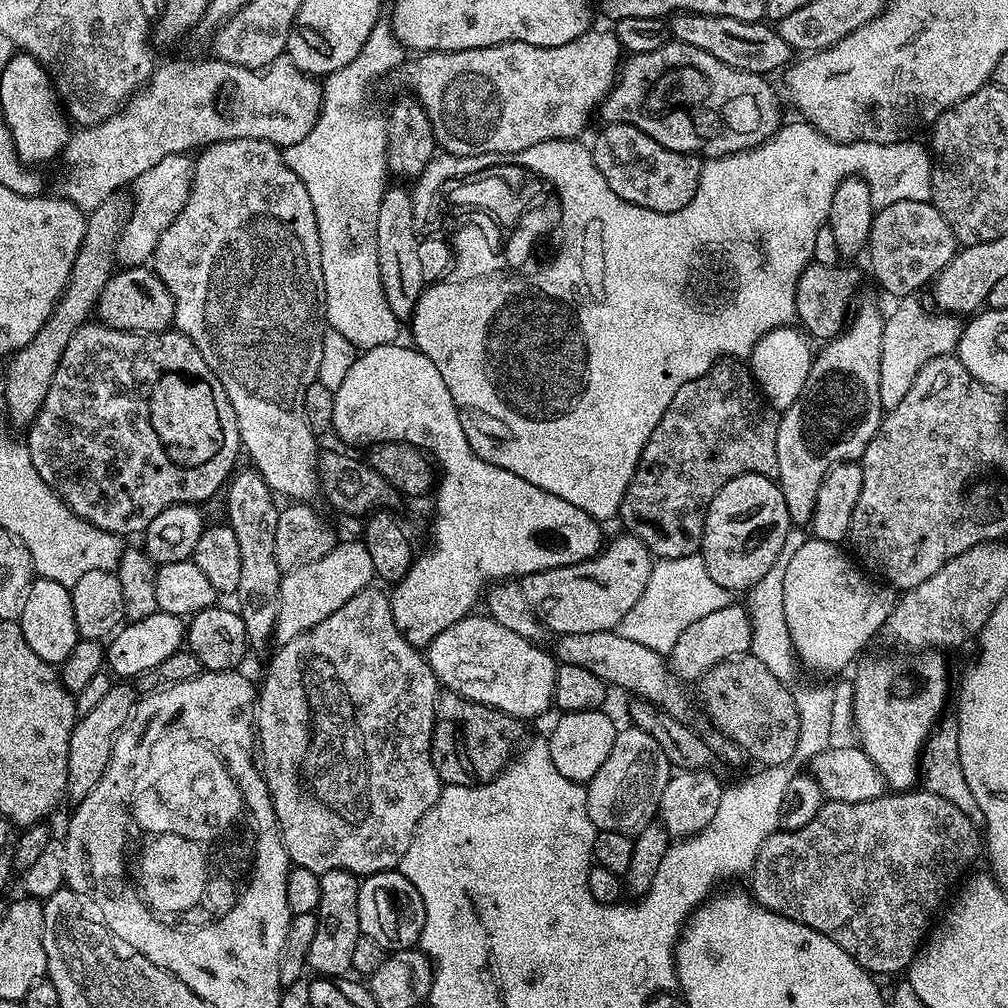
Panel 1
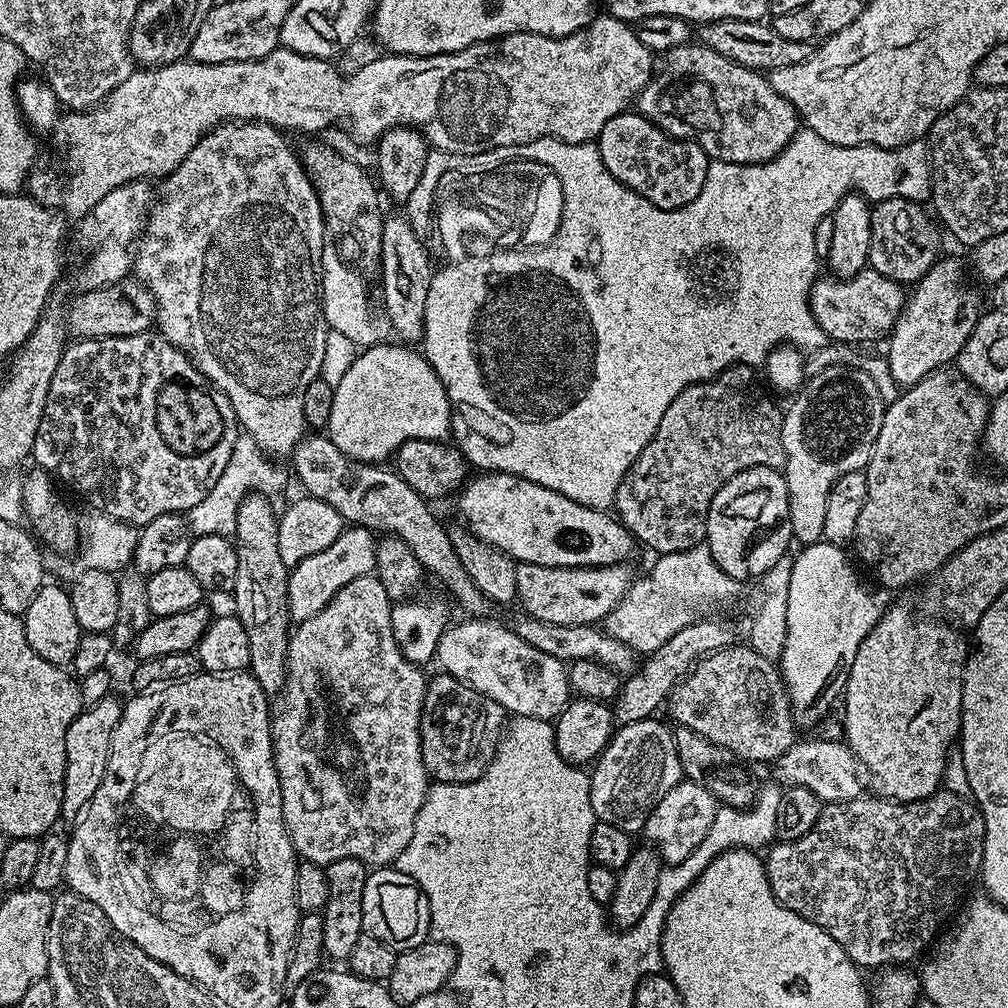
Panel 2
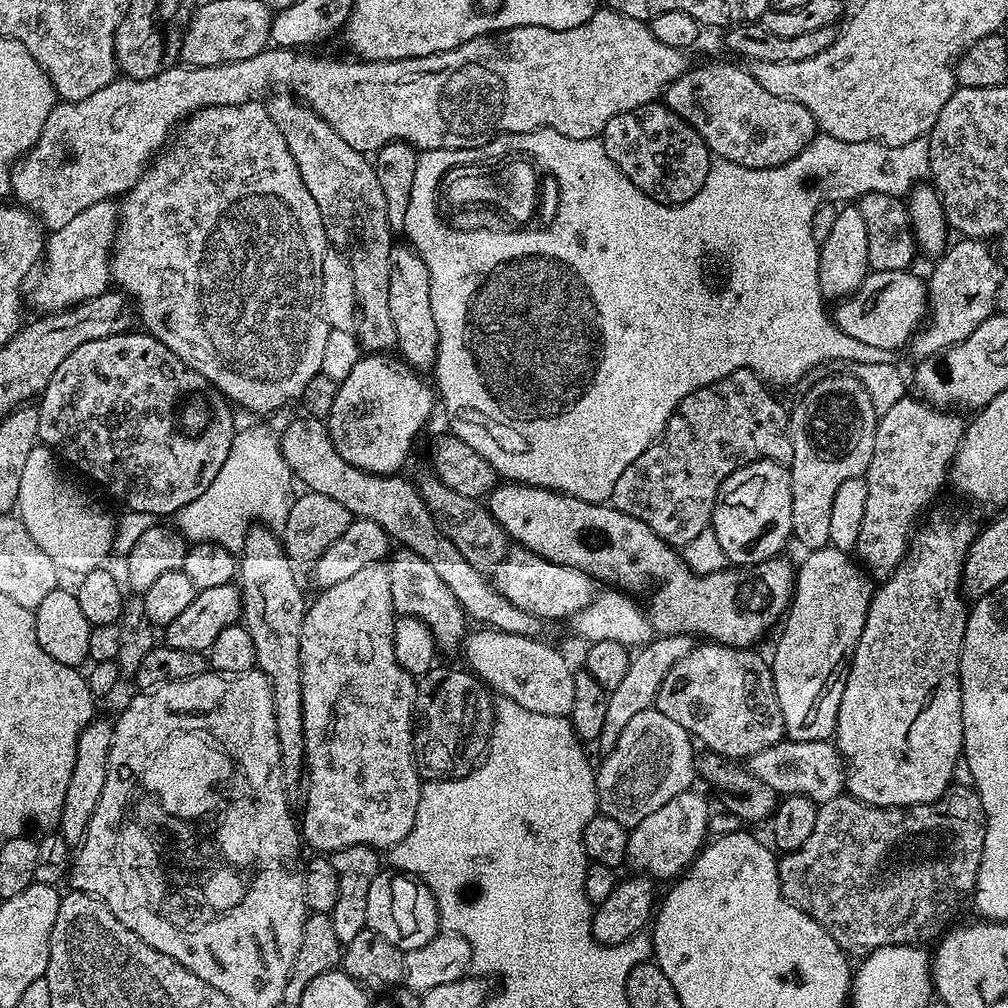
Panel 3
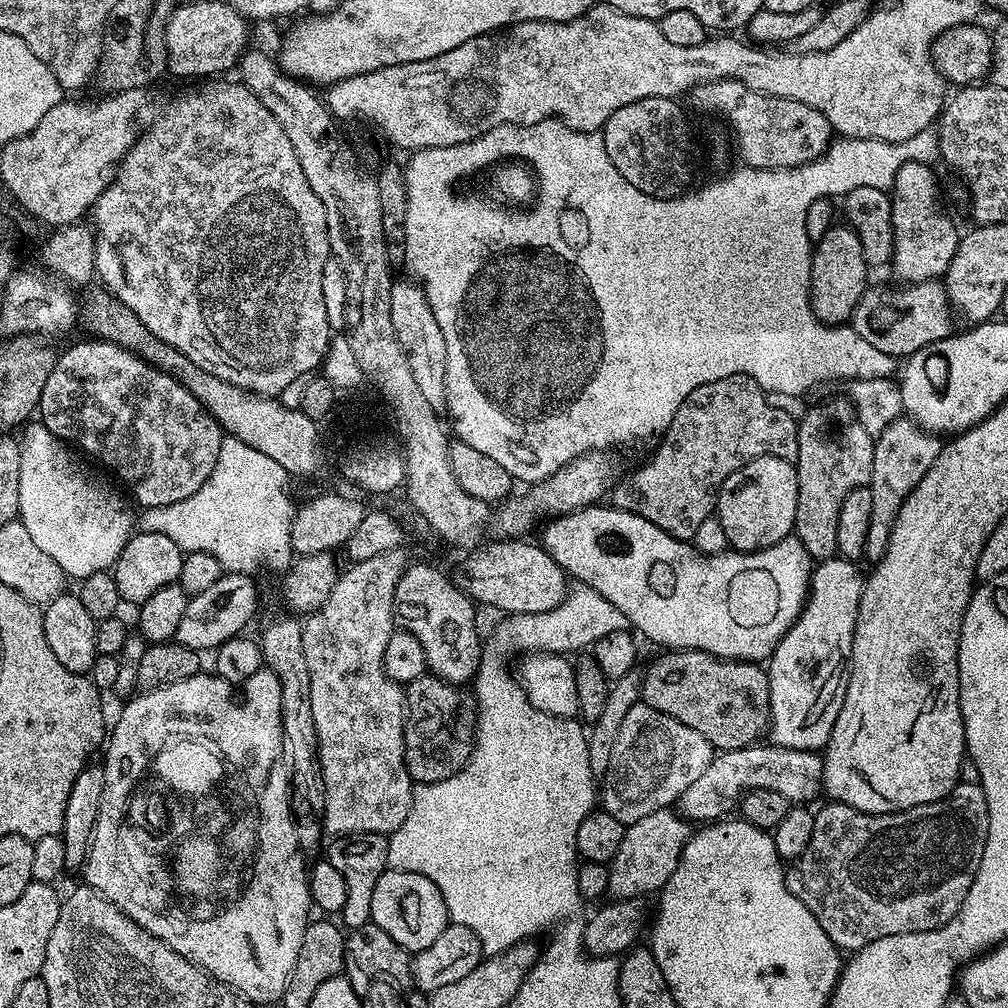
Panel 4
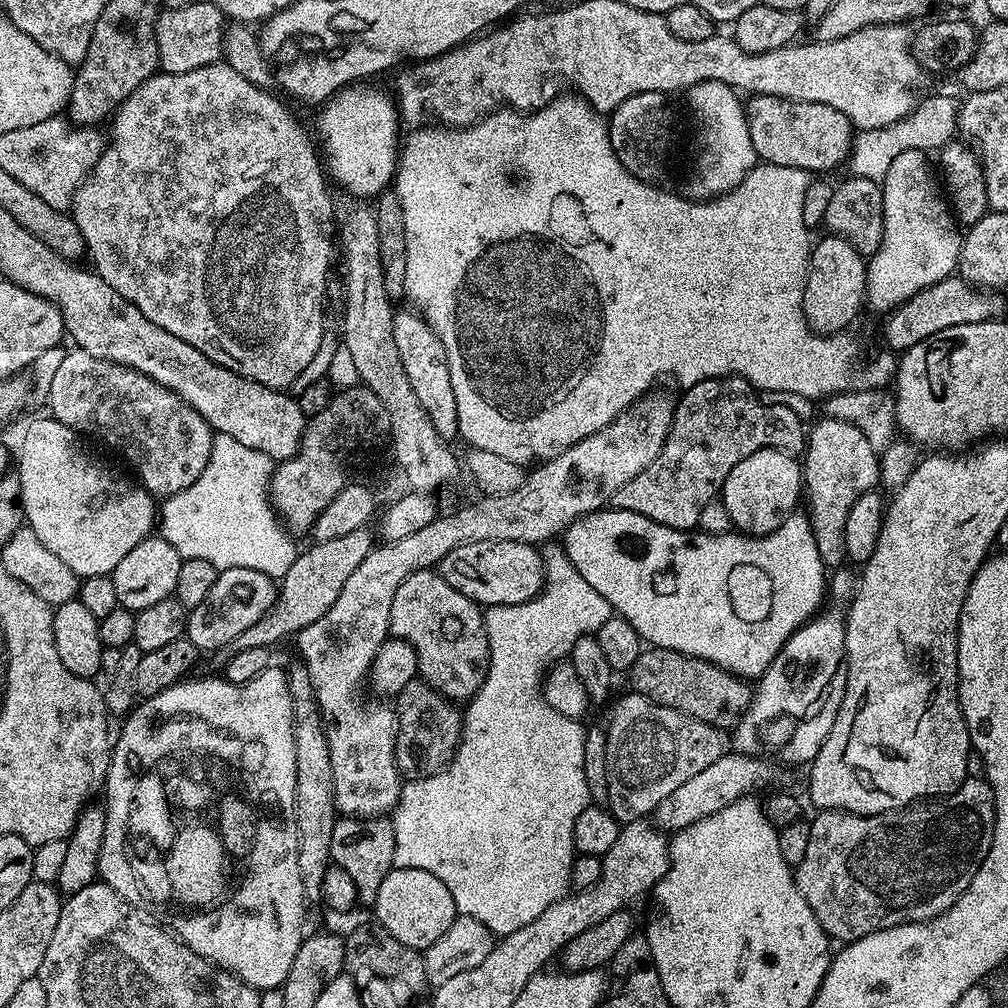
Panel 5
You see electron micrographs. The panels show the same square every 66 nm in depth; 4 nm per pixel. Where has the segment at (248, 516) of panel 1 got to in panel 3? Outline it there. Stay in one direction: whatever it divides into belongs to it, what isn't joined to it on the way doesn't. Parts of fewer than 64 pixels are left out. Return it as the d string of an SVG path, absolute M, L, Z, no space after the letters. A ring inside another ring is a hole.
M253 526L244 539L244 551L238 556L238 587L240 589L240 610L242 623L254 642L256 668L266 674L274 694L274 718L278 730L280 760L284 763L285 777L292 778L305 771L304 767L304 727L302 726L302 666L300 665L300 635L306 611L306 599L300 593L296 581L297 569L284 553L281 539L273 529Z

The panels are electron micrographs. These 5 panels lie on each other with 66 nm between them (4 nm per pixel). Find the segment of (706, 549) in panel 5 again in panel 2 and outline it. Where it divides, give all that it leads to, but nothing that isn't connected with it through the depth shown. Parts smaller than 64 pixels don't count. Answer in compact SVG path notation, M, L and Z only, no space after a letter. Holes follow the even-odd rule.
M505 472L476 474L465 483L458 499L460 512L464 515L463 523L468 531L521 564L555 568L606 568L609 564L631 561L634 537L615 515L599 508L582 506L526 478L518 478Z

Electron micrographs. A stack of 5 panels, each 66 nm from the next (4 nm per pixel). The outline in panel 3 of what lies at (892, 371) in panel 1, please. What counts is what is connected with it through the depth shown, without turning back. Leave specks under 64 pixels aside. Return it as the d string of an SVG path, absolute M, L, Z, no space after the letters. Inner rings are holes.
M960 238L957 241L957 244L956 241L949 243L939 259L933 263L937 264L932 268L932 277L927 277L930 322L925 323L910 341L910 349L912 348L916 358L939 357L949 348L953 348L955 344L961 344L966 338L970 338L970 334L974 334L974 330L978 330L978 326L982 326L982 322L989 320L997 311L998 286L1006 272L1005 269L1000 269L1002 264L994 251L993 245L991 248L991 243L967 238Z

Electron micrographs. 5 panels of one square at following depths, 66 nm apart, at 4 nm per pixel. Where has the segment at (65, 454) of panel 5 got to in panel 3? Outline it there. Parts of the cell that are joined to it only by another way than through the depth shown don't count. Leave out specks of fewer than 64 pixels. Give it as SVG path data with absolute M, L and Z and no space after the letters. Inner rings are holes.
M37 446L30 450L30 456L26 458L26 467L22 469L22 486L18 486L16 508L26 530L30 530L30 538L34 538L34 542L38 542L38 546L42 546L42 550L46 550L46 554L50 554L57 569L61 573L73 572L73 577L79 578L105 563L104 559L107 558L108 551L110 554L114 548L116 525L114 516L103 512L82 489L75 488L60 473L59 467L61 468L61 465L51 448Z

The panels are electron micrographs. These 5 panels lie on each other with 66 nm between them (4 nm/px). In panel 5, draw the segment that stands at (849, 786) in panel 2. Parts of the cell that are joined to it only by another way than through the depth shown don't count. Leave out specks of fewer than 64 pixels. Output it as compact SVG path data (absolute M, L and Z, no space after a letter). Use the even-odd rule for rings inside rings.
M721 754L702 774L694 774L690 782L682 782L674 794L666 794L654 813L654 823L661 832L675 834L686 826L698 822L702 818L710 818L710 814L718 814L718 810L726 810L741 796L755 793L760 784L768 784L772 780L772 768L767 759L756 754Z

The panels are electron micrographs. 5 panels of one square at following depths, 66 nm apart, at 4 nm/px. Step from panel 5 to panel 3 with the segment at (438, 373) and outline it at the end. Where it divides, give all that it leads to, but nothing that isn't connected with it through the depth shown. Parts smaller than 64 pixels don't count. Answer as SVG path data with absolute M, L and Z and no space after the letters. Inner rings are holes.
M394 246L390 250L390 319L394 321L396 331L396 348L401 352L403 363L417 373L424 374L436 367L438 354L438 326L434 322L434 310L430 306L430 274L426 262L411 246Z

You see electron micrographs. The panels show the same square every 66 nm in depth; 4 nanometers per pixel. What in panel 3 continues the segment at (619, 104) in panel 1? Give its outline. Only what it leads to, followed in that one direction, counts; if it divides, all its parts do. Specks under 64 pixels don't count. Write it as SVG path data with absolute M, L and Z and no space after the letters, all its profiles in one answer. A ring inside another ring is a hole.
M700 64L697 68L696 65L690 66L679 78L668 85L666 91L663 93L662 100L663 103L668 105L671 112L678 114L678 118L685 120L701 136L713 157L719 158L721 161L729 164L737 164L738 166L746 166L747 168L776 168L779 164L790 162L790 158L794 158L803 148L807 148L808 143L818 134L818 129L814 122L814 114L810 114L810 110L806 110L806 106L802 106L793 100L778 98L774 94L770 94L763 86L758 86L758 82L753 78L751 71L747 67L739 68L736 64Z

